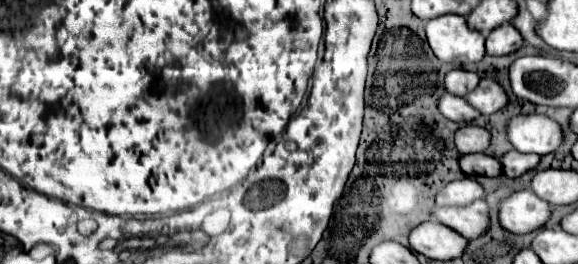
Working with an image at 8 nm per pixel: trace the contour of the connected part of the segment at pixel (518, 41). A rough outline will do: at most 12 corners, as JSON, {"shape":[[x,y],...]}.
{"shape":[[511,23],[489,33],[487,55],[509,55],[523,45]]}

